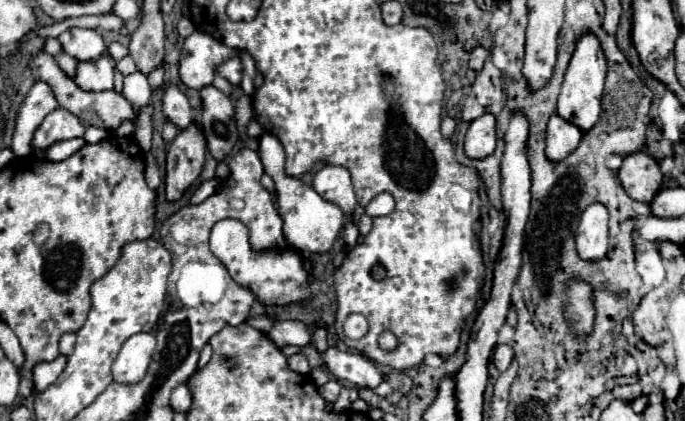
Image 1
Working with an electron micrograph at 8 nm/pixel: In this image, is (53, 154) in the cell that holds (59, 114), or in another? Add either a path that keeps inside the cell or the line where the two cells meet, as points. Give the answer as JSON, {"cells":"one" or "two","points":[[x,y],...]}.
{"cells":"two","points":[[43,150],[47,149],[50,145],[52,145],[52,143],[62,142],[64,139],[83,137]]}

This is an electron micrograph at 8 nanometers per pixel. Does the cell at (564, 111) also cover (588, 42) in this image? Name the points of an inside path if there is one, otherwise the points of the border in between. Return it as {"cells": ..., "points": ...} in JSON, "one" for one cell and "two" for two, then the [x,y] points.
{"cells":"one","points":[[580,81]]}

